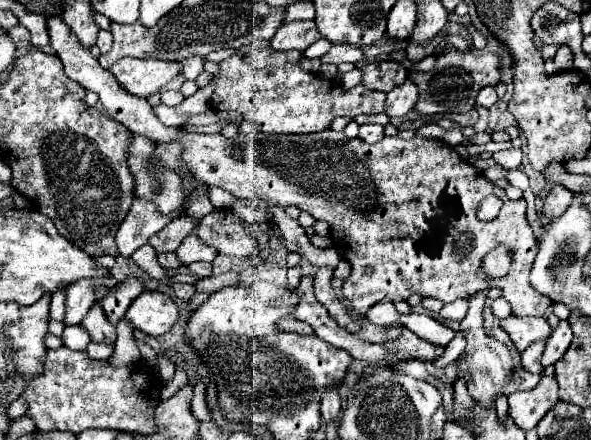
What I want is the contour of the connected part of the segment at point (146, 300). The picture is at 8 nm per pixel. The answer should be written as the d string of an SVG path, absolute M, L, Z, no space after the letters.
M144 291L126 311L126 319L140 331L158 337L178 321L178 305L168 293Z

